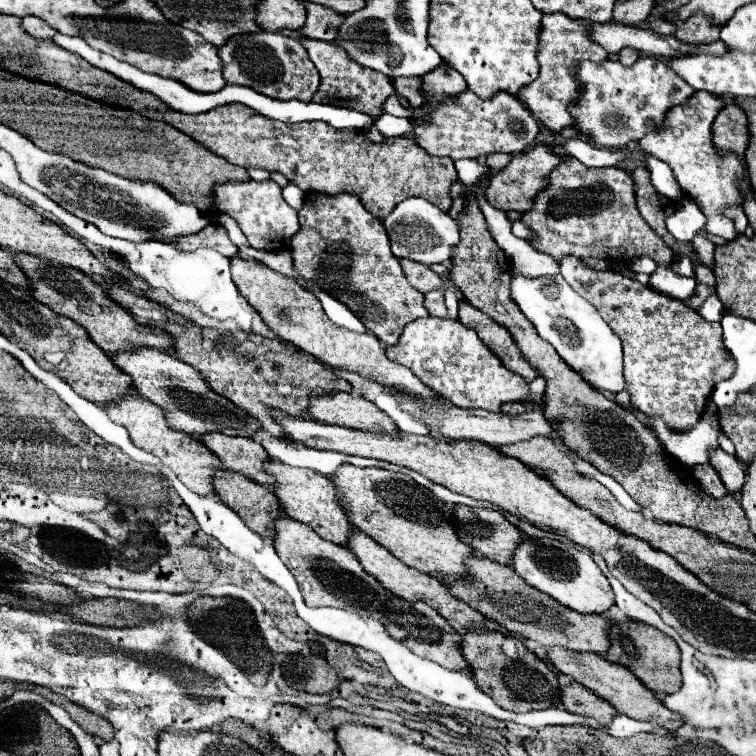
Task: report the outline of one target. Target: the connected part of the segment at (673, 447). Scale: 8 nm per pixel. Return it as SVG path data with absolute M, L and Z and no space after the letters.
M704 414L702 420L694 428L686 432L676 432L660 416L648 418L650 426L656 430L668 454L672 454L676 460L680 460L682 464L690 468L698 464L706 464L710 458L710 452L718 448L718 442L722 450L726 450L728 454L734 454L734 444L724 434L718 434L718 430L704 420L714 420L714 416Z

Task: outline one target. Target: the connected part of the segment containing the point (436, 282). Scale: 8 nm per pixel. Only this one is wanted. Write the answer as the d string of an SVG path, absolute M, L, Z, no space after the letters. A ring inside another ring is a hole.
M400 260L400 264L402 264L404 276L408 278L408 282L416 290L420 290L422 294L436 290L436 288L442 288L440 276L436 272L432 272L430 266L424 266L424 264L418 264L418 262L412 262L412 260Z

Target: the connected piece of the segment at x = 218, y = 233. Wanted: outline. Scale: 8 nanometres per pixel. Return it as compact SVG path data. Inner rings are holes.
M208 224L202 232L192 234L192 236L180 236L172 244L182 248L182 250L212 248L212 250L220 252L222 256L228 256L228 258L234 258L236 252L238 252L238 248L230 242L226 230L220 224Z

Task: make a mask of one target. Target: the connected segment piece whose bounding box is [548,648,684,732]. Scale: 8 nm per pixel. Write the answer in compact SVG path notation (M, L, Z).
M552 648L548 652L548 662L562 674L568 674L572 676L576 682L584 684L586 688L592 688L594 694L602 696L604 700L608 700L610 704L614 704L614 708L624 714L624 716L630 716L634 720L646 720L646 722L652 722L652 724L658 724L658 726L664 726L668 728L670 732L678 730L682 724L684 724L684 716L678 714L678 712L672 712L668 710L656 694L652 694L652 690L648 690L628 668L620 666L620 664L614 664L614 662L608 662L604 660L602 656L598 654L580 654L580 652L568 652L568 650L562 650L562 648Z

